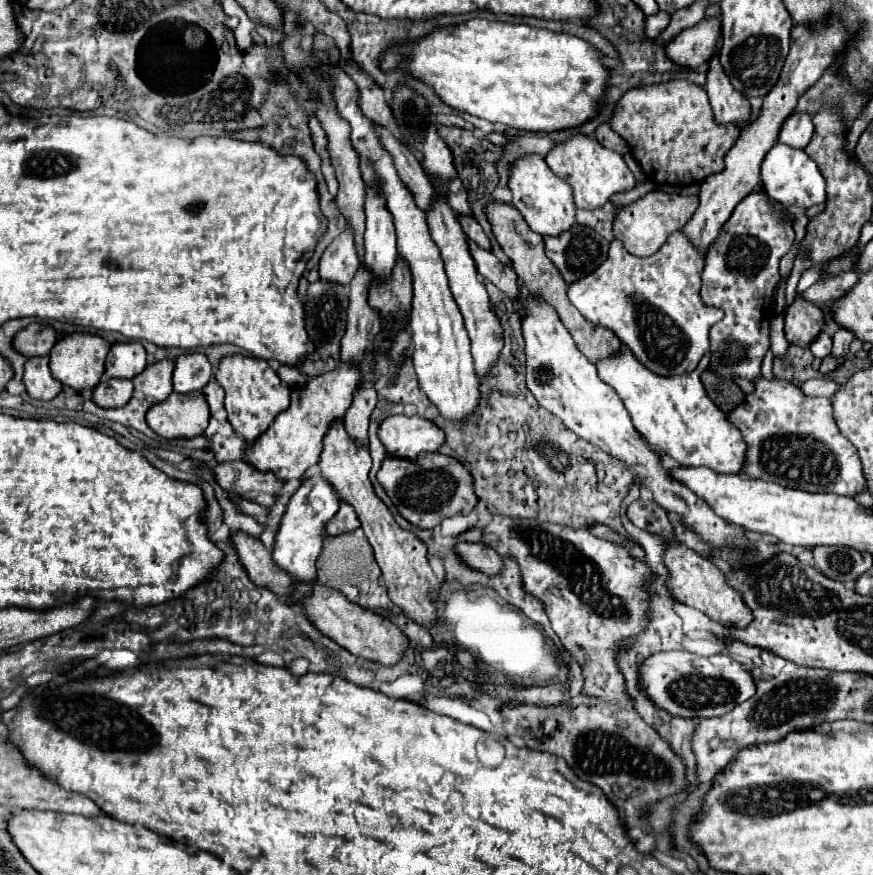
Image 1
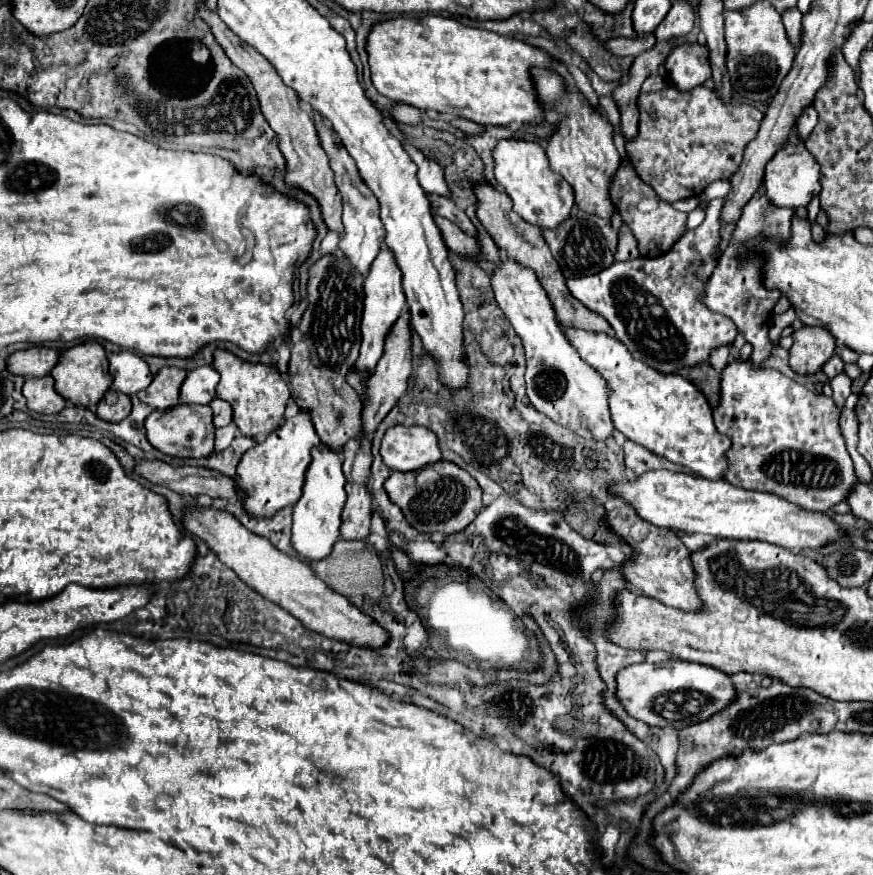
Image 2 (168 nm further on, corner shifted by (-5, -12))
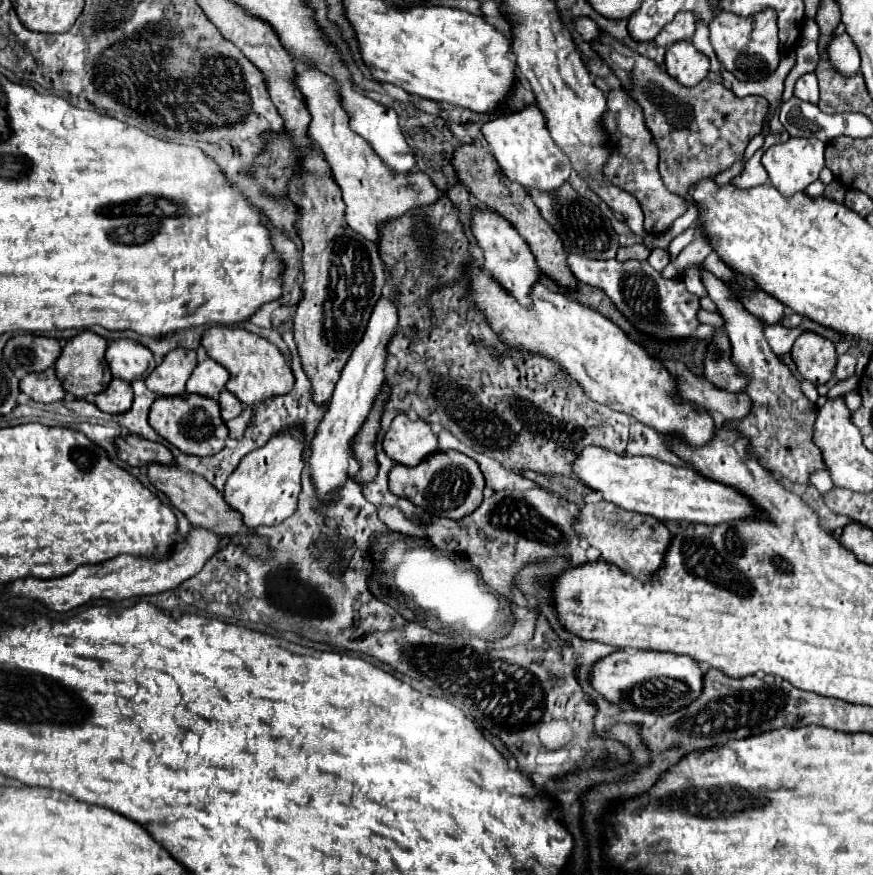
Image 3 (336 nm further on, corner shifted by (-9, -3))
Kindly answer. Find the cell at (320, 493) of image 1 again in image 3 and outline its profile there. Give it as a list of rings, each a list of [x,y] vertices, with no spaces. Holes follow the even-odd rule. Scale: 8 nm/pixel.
[[[381,297],[371,313],[371,319],[369,319],[369,325],[367,325],[367,331],[365,331],[361,343],[351,353],[351,357],[335,385],[333,399],[329,403],[329,411],[323,417],[323,423],[319,425],[319,431],[315,435],[315,443],[311,449],[311,459],[309,459],[311,461],[311,477],[319,491],[319,499],[323,499],[323,501],[331,501],[333,499],[331,491],[341,487],[343,479],[347,479],[347,467],[349,467],[349,457],[351,457],[349,443],[355,437],[355,433],[361,429],[361,425],[365,423],[365,419],[383,387],[383,381],[385,381],[383,363],[385,363],[385,355],[387,355],[387,339],[391,337],[391,333],[395,333],[395,327],[397,327],[395,305],[391,303],[389,297]]]

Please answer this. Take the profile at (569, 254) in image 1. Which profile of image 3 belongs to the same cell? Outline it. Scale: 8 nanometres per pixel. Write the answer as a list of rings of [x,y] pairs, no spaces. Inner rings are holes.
[[[565,183],[555,191],[529,191],[533,203],[539,207],[543,219],[557,231],[557,235],[563,241],[563,247],[567,253],[587,255],[593,259],[615,259],[619,249],[617,233],[611,227],[611,221],[599,211],[595,203],[591,203],[587,197],[577,195],[577,191]]]

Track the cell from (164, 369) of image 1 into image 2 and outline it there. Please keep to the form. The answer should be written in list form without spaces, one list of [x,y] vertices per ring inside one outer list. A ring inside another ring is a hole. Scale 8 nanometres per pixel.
[[[165,366],[157,372],[153,382],[137,396],[143,404],[151,406],[153,410],[169,410],[179,404],[179,386],[183,384],[185,376],[187,372],[183,368]]]

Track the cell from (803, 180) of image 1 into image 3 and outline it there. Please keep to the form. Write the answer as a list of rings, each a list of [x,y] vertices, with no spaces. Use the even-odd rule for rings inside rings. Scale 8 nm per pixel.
[[[791,137],[787,143],[771,145],[763,155],[763,167],[769,173],[771,183],[783,191],[783,195],[793,195],[795,191],[803,191],[809,183],[819,179],[821,169],[825,167],[825,143],[819,139],[801,139]]]

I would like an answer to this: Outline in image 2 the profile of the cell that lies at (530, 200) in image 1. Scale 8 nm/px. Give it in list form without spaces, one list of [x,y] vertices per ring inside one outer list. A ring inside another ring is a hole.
[[[499,140],[495,150],[495,178],[513,200],[513,210],[529,224],[537,224],[541,230],[553,230],[571,216],[573,188],[557,174],[551,172],[545,150],[535,142],[523,140]]]

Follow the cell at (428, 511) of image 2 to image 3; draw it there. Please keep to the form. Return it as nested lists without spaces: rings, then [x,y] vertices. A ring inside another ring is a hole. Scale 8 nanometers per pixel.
[[[437,451],[423,459],[417,467],[395,465],[389,471],[389,487],[395,495],[409,499],[411,503],[423,507],[429,515],[447,517],[447,519],[463,519],[471,515],[483,501],[485,479],[475,461],[457,451]]]

